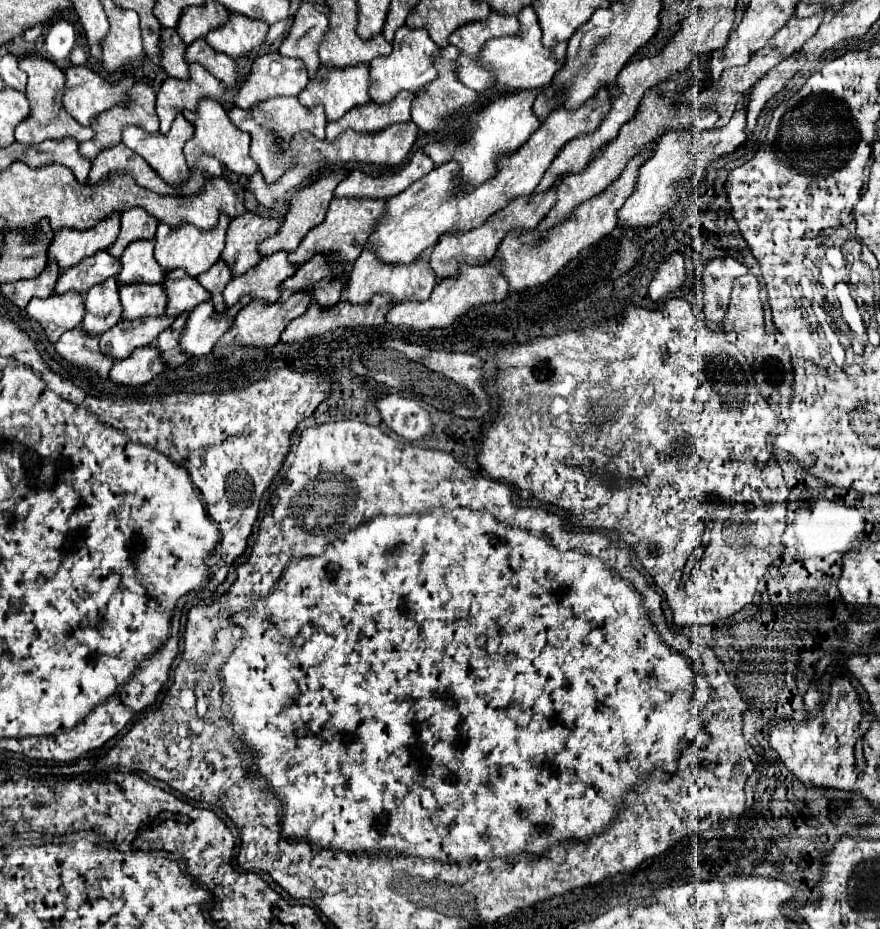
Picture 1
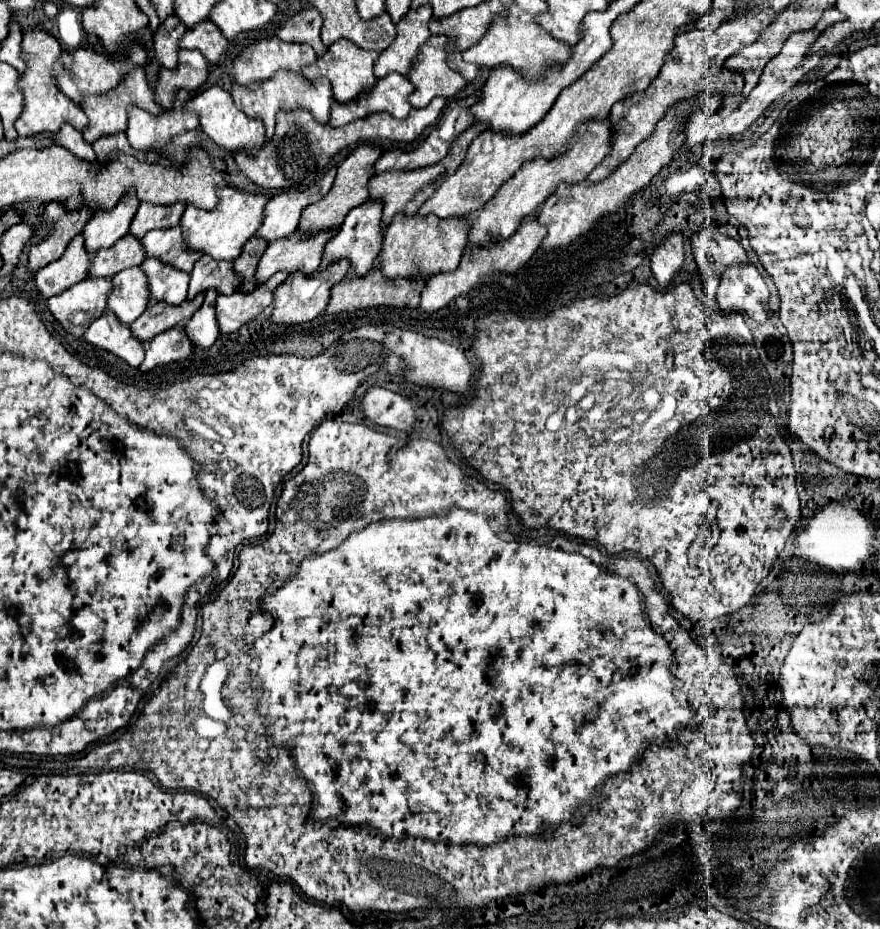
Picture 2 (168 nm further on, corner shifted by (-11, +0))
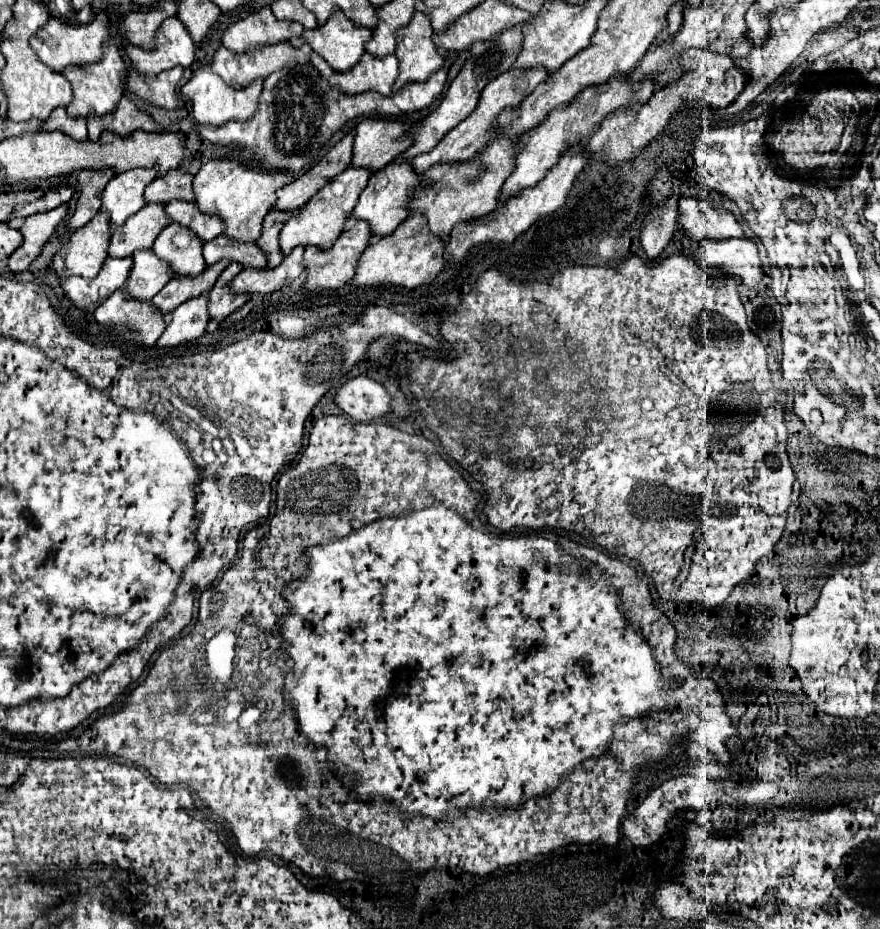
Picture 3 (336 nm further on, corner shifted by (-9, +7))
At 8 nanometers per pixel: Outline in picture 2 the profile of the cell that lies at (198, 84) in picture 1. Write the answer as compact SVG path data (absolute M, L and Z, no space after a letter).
M179 49L179 63L175 69L159 69L159 79L155 83L155 101L163 109L173 107L173 97L177 89L197 89L201 83L205 83L209 71L207 71L207 59L199 51Z

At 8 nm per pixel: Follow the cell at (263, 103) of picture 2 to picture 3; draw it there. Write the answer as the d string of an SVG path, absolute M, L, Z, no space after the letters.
M289 42L285 44L273 44L273 46L261 46L261 48L253 48L245 54L233 54L227 48L219 48L213 56L213 70L233 88L245 88L255 80L265 80L269 74L277 72L279 68L285 68L287 64L295 62L295 64L309 64L311 60L311 46L303 44L301 48L293 48Z

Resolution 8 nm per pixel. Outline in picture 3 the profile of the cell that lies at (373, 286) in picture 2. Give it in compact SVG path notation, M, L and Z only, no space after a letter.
M421 214L409 216L405 222L399 224L399 228L393 234L373 240L373 244L367 246L355 268L351 284L353 286L395 284L407 290L415 290L419 286L431 284L437 278L437 274L443 270L443 252L445 252L445 242L429 232L425 216Z

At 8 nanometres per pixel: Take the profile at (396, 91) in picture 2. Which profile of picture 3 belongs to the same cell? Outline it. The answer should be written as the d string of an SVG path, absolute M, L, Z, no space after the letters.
M311 54L313 66L321 72L321 76L329 82L331 88L341 90L347 96L363 94L363 92L379 92L383 96L391 96L391 88L399 76L399 60L395 56L387 58L375 58L371 54L363 54L359 64L353 68L353 72L339 74L329 68L327 62L319 54Z

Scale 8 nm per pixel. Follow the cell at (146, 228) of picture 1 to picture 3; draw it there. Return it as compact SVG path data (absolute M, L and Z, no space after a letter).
M191 160L183 166L183 170L173 170L161 178L155 178L145 188L145 204L169 204L171 200L193 202L191 182L193 182L193 176L199 172L199 168L201 168L201 162Z

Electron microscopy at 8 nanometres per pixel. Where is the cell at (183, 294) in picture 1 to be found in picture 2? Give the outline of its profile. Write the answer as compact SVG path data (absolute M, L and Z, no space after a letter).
M203 255L191 271L187 299L195 299L197 293L207 289L217 289L219 293L229 295L239 287L241 287L241 279L233 269L233 261L217 261L209 255Z

